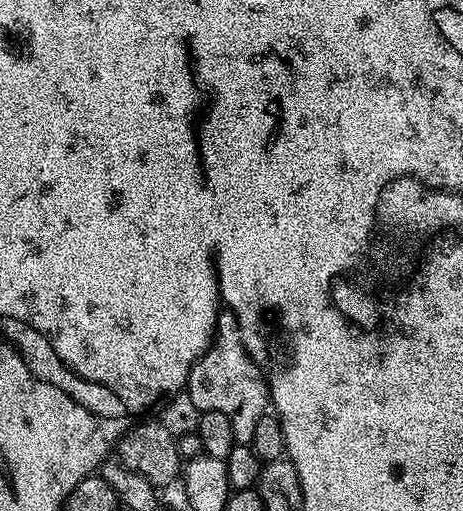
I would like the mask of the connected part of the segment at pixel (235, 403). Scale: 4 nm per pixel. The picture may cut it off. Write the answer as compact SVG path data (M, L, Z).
M219 309L214 341L210 343L205 354L194 363L184 390L199 412L224 412L224 416L232 420L235 443L249 444L256 428L256 420L260 420L260 416L267 413L268 391L261 368L251 360L242 346L242 333L239 332L238 323L229 310Z

